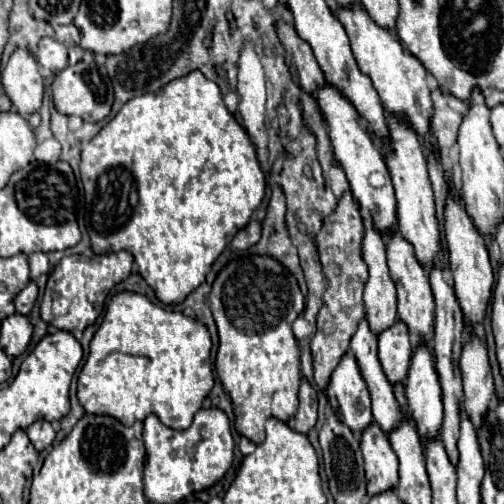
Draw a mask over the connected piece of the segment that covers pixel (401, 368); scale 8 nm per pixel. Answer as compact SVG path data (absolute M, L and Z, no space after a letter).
M400 320L378 336L378 360L390 384L402 384L406 380L412 358L412 344L406 324Z

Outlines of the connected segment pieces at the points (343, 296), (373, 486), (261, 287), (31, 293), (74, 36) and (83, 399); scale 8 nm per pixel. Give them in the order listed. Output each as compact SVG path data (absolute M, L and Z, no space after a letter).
M344 192L338 208L334 214L330 214L318 236L318 254L326 272L326 292L324 292L324 306L318 314L316 320L316 334L310 342L312 348L312 358L314 358L314 380L318 386L326 386L330 374L338 366L340 358L348 352L350 348L350 338L354 336L358 322L364 318L364 300L362 300L362 290L368 280L368 268L362 258L362 238L364 238L364 220L354 204L352 192Z
M370 424L360 440L364 472L366 472L366 490L368 496L382 494L398 486L398 458L378 424Z
M246 254L218 272L210 292L210 308L220 336L214 366L236 406L234 426L242 436L260 444L266 438L264 422L270 416L286 422L298 408L300 350L292 334L292 322L304 310L304 296L294 274L278 260Z
M30 282L18 296L16 296L16 312L22 316L28 316L34 302L38 298L38 286L34 282Z
M74 24L58 26L56 28L56 40L62 42L64 46L76 46L76 44L80 44L80 32Z
M122 290L110 298L104 320L90 342L88 360L78 376L78 400L86 414L108 414L122 420L122 424L132 424L134 420L144 420L148 414L156 414L166 426L184 430L192 424L194 414L214 386L210 350L212 338L200 320L184 316L182 312L164 310L142 294Z

